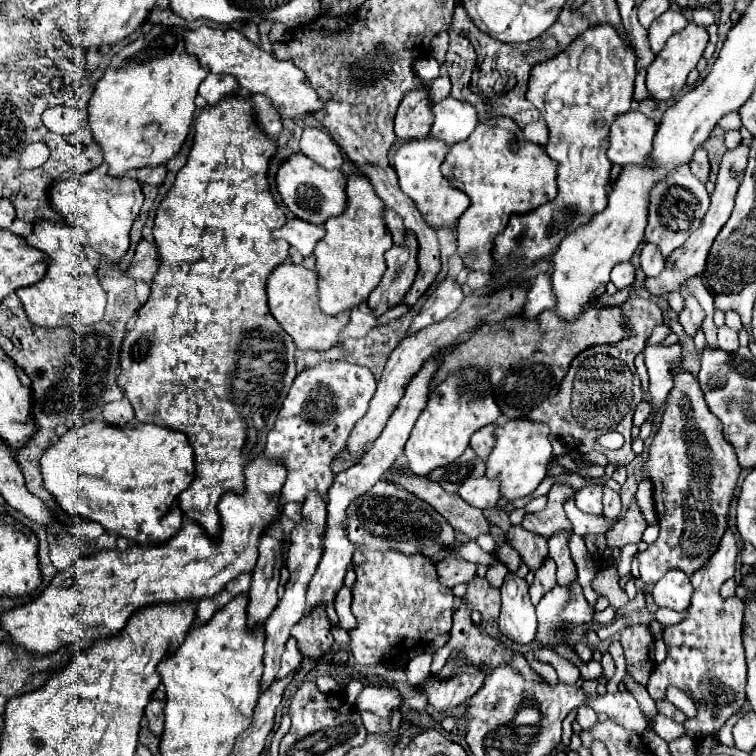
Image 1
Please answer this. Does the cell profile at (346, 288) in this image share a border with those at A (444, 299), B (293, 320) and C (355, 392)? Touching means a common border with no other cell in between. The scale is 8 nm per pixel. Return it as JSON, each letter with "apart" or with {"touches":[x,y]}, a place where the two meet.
{"A":"apart","B":{"touches":[317,299]},"C":"apart"}

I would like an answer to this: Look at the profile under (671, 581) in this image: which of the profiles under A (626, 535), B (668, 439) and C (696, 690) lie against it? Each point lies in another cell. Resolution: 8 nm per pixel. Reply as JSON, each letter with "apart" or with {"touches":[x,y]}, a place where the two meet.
{"A":"apart","B":{"touches":[670,570]},"C":{"touches":[691,593]}}

